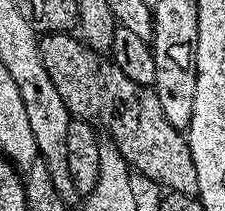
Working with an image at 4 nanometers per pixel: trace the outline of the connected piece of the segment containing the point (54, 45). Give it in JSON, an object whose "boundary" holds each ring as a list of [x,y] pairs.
{"boundary":[[[45,33],[39,42],[43,69],[47,69],[47,77],[51,77],[55,89],[59,89],[59,97],[63,97],[63,105],[67,105],[70,116],[96,121],[102,128],[113,131],[111,142],[136,174],[146,175],[171,191],[197,194],[195,161],[191,157],[189,140],[169,123],[152,87],[135,85],[135,81],[123,77],[112,61],[103,63],[76,34]]]}

